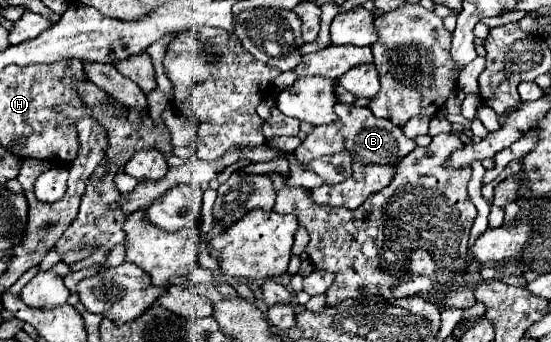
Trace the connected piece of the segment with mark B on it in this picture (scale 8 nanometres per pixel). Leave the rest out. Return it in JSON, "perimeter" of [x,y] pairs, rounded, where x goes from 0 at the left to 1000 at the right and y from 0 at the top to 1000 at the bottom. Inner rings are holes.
{"perimeter":[[[610,301],[606,330],[613,336],[613,348],[603,354],[599,365],[577,365],[563,395],[555,395],[555,406],[534,442],[534,453],[544,477],[563,477],[566,465],[577,465],[588,453],[632,442],[639,459],[639,512],[610,541],[588,535],[574,553],[563,553],[563,576],[570,582],[570,594],[581,594],[581,599],[646,611],[672,570],[693,558],[708,535],[708,523],[715,523],[715,477],[737,459],[755,430],[755,412],[737,406],[733,383],[722,365],[708,360],[708,348],[679,342],[675,325],[664,313],[646,313],[639,301]]]}

